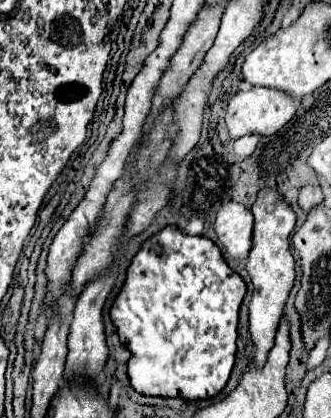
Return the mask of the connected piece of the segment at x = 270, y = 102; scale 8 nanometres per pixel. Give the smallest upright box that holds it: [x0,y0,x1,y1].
[226,84,300,138]

